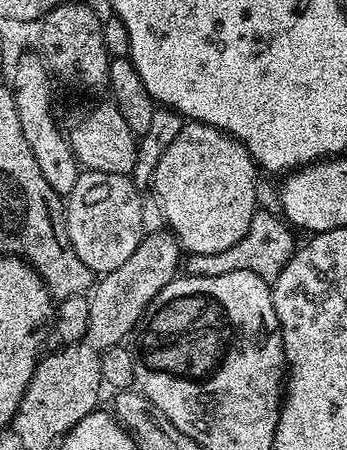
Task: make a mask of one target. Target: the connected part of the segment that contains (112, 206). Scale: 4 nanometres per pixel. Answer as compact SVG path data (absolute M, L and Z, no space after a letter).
M82 171L64 206L67 238L71 238L71 246L75 246L75 254L79 254L83 266L95 274L104 274L119 270L119 266L135 254L135 246L139 246L143 235L141 223L145 220L140 195L142 193L129 176Z

